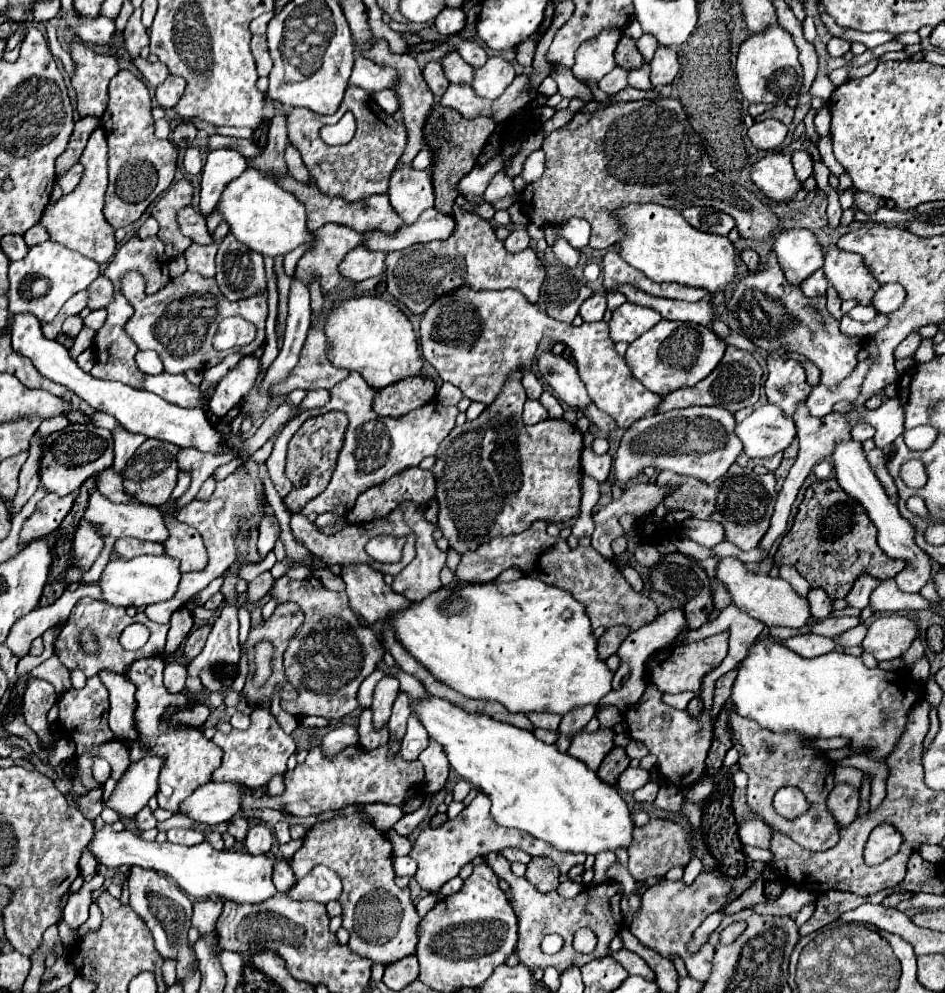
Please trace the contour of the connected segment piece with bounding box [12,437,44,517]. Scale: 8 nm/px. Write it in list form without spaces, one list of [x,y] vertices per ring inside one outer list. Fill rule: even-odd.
[[[32,437],[32,441],[30,441],[30,449],[28,449],[30,455],[20,471],[20,477],[18,477],[20,487],[12,499],[12,517],[24,507],[24,503],[38,489],[38,453],[42,453],[42,449],[40,449],[42,443],[44,443],[44,437]]]

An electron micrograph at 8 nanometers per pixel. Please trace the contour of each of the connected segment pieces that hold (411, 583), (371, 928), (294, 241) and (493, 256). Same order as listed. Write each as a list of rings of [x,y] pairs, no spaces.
[[[404,501],[404,503],[398,505],[398,509],[402,509],[402,513],[404,513],[404,523],[406,523],[406,525],[412,529],[412,533],[416,535],[416,557],[412,559],[410,565],[404,567],[404,571],[402,571],[400,575],[394,577],[392,589],[394,589],[396,593],[404,595],[404,597],[410,599],[410,601],[422,601],[424,597],[428,597],[430,593],[434,593],[436,589],[442,587],[438,575],[440,575],[440,569],[446,565],[446,553],[436,547],[436,541],[434,541],[434,537],[432,537],[432,533],[436,531],[436,525],[430,523],[430,521],[424,517],[424,511],[426,511],[424,507],[416,505],[416,503]]]
[[[362,813],[338,815],[330,821],[316,823],[308,829],[302,847],[290,859],[296,877],[306,875],[314,865],[326,865],[340,875],[342,893],[338,903],[342,905],[342,927],[350,933],[348,947],[354,953],[384,965],[416,951],[416,927],[420,921],[414,903],[410,901],[410,889],[394,883],[396,875],[392,859],[392,843],[386,839],[384,831]]]
[[[246,169],[224,189],[218,201],[218,209],[224,213],[224,219],[230,225],[230,233],[240,243],[262,253],[264,257],[286,255],[300,245],[314,249],[318,241],[316,233],[308,231],[306,207],[294,197],[294,193],[284,191],[278,183],[262,177],[256,169]]]
[[[454,207],[456,231],[454,237],[444,241],[432,241],[426,245],[410,245],[402,251],[386,255],[386,291],[402,301],[414,315],[426,313],[426,309],[442,295],[468,285],[472,291],[484,289],[516,289],[530,303],[538,303],[540,287],[546,279],[546,269],[534,249],[524,249],[518,255],[508,253],[504,243],[494,235],[494,227],[476,213]]]

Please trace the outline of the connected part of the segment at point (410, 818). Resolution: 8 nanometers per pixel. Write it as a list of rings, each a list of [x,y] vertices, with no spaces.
[[[426,795],[426,799],[424,799],[424,803],[420,805],[420,809],[416,809],[414,813],[404,815],[404,817],[394,825],[394,831],[396,831],[398,835],[410,835],[410,833],[424,821],[424,817],[428,815],[430,803],[432,803],[432,795]]]

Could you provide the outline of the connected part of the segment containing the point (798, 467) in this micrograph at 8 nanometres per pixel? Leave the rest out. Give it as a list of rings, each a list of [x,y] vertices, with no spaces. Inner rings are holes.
[[[804,402],[798,407],[798,413],[794,415],[796,429],[798,429],[798,435],[796,435],[796,437],[798,437],[798,443],[800,443],[798,457],[796,457],[796,463],[792,465],[792,469],[790,469],[790,473],[788,473],[788,477],[786,477],[786,481],[784,481],[780,493],[778,493],[776,507],[774,507],[774,515],[772,515],[772,521],[770,521],[770,529],[766,531],[766,535],[762,537],[762,541],[760,541],[760,545],[758,545],[758,547],[764,549],[764,551],[770,551],[772,543],[774,543],[780,535],[784,535],[784,531],[786,531],[786,521],[788,521],[788,515],[790,515],[790,507],[792,507],[792,503],[796,501],[796,495],[798,495],[798,491],[800,491],[804,479],[810,475],[812,467],[814,467],[818,461],[822,461],[822,459],[826,459],[826,457],[832,457],[832,453],[834,453],[834,449],[836,449],[836,445],[838,445],[840,441],[850,441],[850,439],[852,439],[852,425],[848,423],[846,415],[842,415],[842,413],[830,413],[830,415],[826,415],[826,417],[818,419],[818,417],[812,417],[812,415],[808,413],[808,407],[804,404],[806,403]]]

